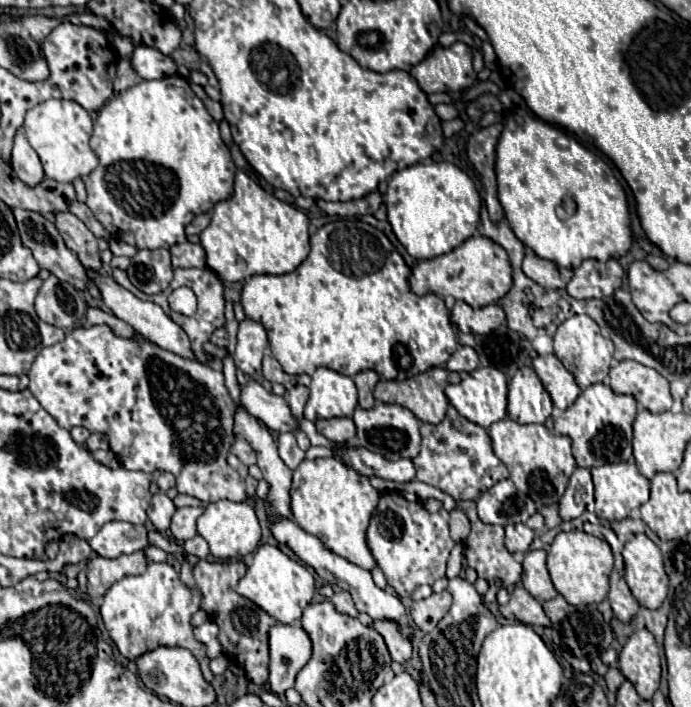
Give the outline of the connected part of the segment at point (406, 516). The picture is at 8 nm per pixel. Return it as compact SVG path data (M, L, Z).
M381 495L367 529L367 545L377 565L383 569L387 585L391 585L399 597L409 597L417 585L433 585L437 579L445 577L445 565L455 543L449 537L445 509L429 513L421 503Z

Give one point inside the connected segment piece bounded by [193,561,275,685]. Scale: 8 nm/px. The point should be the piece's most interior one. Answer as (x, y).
(243, 628)

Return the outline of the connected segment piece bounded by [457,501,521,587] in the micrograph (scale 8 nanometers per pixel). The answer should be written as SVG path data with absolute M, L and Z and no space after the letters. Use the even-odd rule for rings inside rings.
M459 501L457 507L469 517L471 521L471 533L464 542L464 554L467 565L473 567L479 577L493 581L493 579L501 579L505 583L505 587L513 587L515 583L521 581L521 563L515 559L513 553L509 553L503 545L503 527L501 525L485 525L475 511L475 501Z

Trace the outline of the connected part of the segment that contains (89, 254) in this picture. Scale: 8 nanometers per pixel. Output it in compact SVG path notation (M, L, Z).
M57 213L55 225L65 239L65 245L75 251L81 263L91 271L101 271L101 251L97 247L97 237L71 213Z

